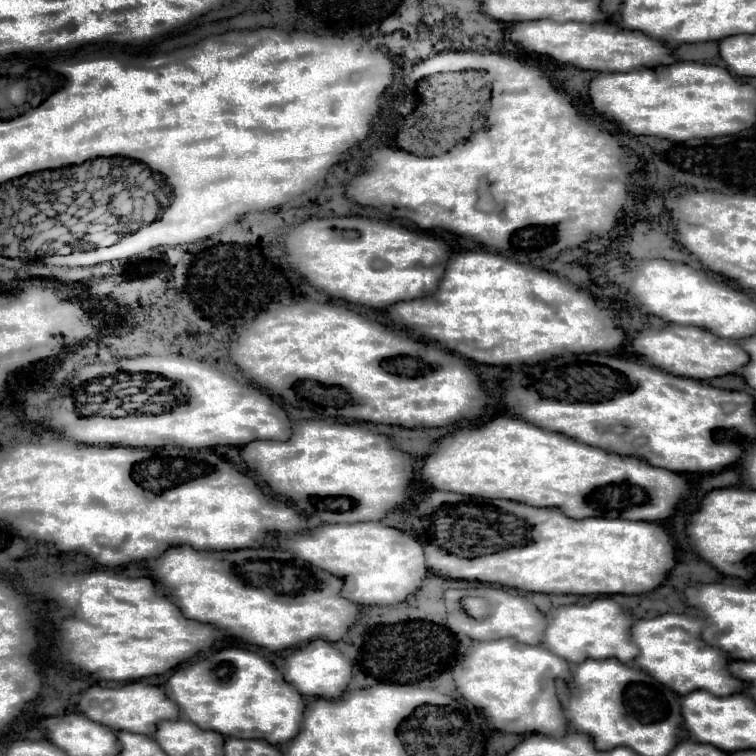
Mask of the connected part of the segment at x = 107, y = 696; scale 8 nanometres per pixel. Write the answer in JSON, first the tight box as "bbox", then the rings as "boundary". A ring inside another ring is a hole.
{"bbox":[78,682,180,734],"boundary":[[[130,682],[118,688],[102,688],[102,686],[90,686],[82,692],[78,710],[86,714],[90,720],[104,724],[112,730],[126,730],[136,734],[154,734],[156,724],[162,720],[176,720],[180,716],[178,706],[164,694],[162,688],[144,684],[144,682]]]}

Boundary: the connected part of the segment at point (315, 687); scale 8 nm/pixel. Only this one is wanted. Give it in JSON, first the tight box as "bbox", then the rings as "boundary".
{"bbox":[284,640,352,698],"boundary":[[[314,640],[304,648],[296,648],[284,658],[284,680],[302,696],[316,696],[316,698],[338,698],[352,678],[350,662],[326,640]]]}

